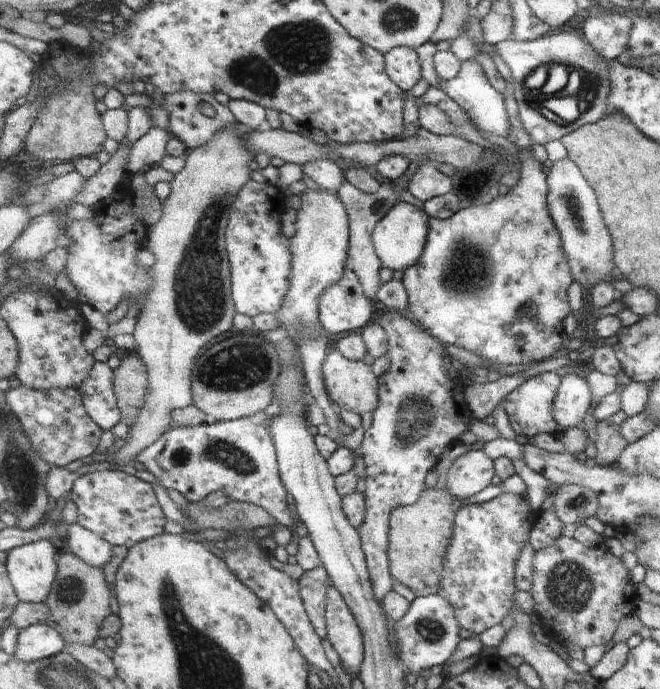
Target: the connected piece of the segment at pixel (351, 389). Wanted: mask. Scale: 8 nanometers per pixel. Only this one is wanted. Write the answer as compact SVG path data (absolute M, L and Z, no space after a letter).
M337 348L327 353L323 362L324 382L332 402L337 403L341 409L367 414L375 412L380 404L380 378L375 376L373 368L365 362L349 360Z

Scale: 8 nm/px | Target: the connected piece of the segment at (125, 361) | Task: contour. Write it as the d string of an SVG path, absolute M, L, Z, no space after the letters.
M135 352L120 355L121 364L113 369L113 386L122 413L121 422L131 429L145 408L149 393L148 369Z

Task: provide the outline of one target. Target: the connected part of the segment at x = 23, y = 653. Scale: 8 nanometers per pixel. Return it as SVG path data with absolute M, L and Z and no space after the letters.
M37 624L22 629L19 650L14 657L23 662L35 662L55 657L65 650L65 641L57 629L47 624Z

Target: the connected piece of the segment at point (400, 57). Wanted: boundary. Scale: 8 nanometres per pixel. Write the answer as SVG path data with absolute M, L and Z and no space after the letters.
M396 47L393 51L385 53L384 56L388 76L403 91L410 92L411 88L415 88L423 79L421 62L413 48Z

